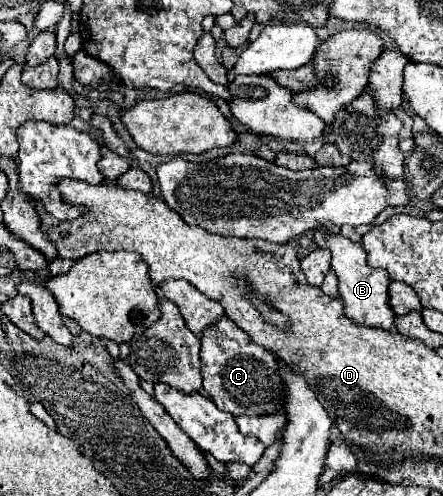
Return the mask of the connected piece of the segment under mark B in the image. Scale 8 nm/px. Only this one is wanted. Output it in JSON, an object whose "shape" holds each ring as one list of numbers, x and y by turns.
{"shape":[[318,230,314,232,314,240,320,248,328,248,332,252,332,270,338,276,338,290,340,298,344,302,344,316,352,322,368,328,382,328,392,334,396,334,396,316,390,308,390,296,388,296,388,284,390,276,386,270,374,270,366,264,366,252,360,244,344,238,342,234,322,236]]}

